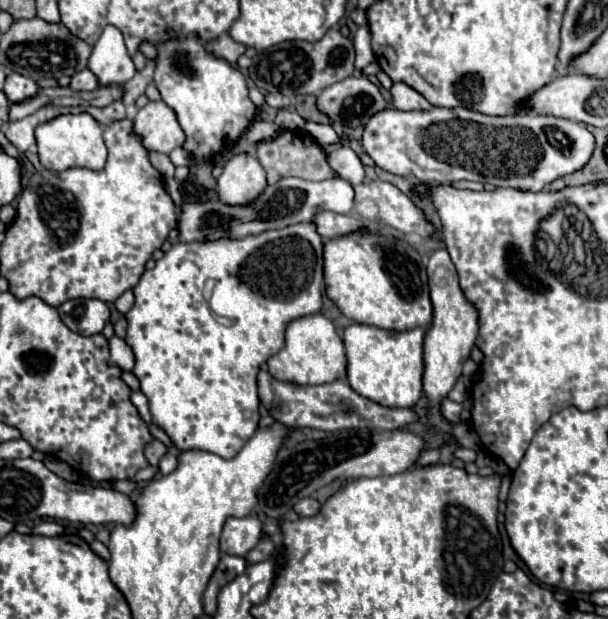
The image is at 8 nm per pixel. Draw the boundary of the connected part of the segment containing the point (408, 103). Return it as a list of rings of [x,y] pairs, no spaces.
[[[401,81],[393,83],[389,93],[393,97],[395,109],[401,109],[401,111],[415,111],[415,109],[427,111],[427,109],[431,109],[431,103],[421,93],[417,93],[413,87],[409,87],[407,83],[401,83]]]

